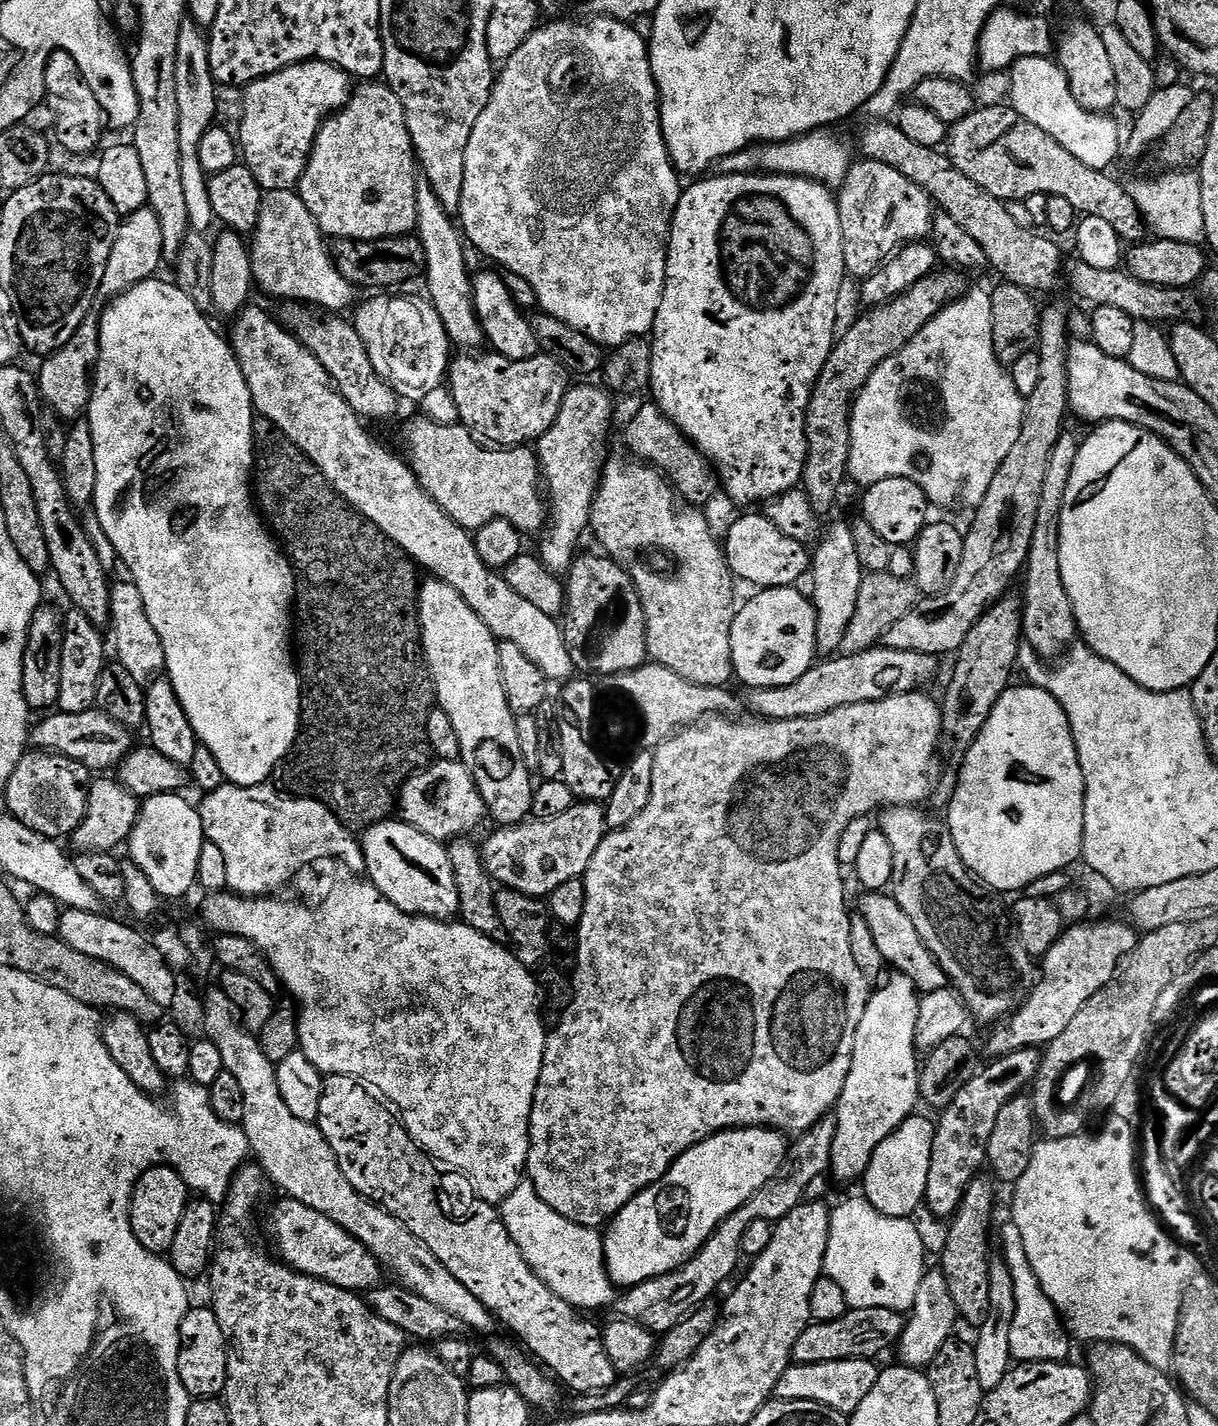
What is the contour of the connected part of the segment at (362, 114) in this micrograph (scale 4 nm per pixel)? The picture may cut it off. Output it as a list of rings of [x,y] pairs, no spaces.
[[[364,82],[355,89],[354,95],[345,108],[328,117],[323,126],[318,130],[312,153],[308,156],[308,165],[302,174],[298,191],[302,202],[306,202],[306,210],[318,222],[320,231],[325,237],[338,240],[395,240],[401,236],[415,233],[418,222],[418,196],[416,194],[416,181],[418,179],[418,161],[416,152],[412,149],[410,130],[406,122],[406,114],[402,110],[402,102],[398,102],[398,94],[394,94],[387,83]]]

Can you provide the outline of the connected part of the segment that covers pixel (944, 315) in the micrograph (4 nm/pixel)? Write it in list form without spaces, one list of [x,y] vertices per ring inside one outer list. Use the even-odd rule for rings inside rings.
[[[969,290],[954,303],[946,305],[935,318],[918,334],[914,334],[912,341],[906,345],[898,354],[886,358],[874,374],[866,382],[866,386],[856,395],[856,401],[852,404],[852,416],[849,422],[850,428],[850,454],[848,455],[848,476],[856,479],[860,486],[867,486],[874,482],[882,482],[882,478],[910,478],[922,488],[929,505],[940,508],[948,508],[955,500],[961,500],[969,504],[969,509],[974,510],[982,502],[986,490],[990,490],[990,482],[994,482],[994,474],[998,474],[998,466],[1002,466],[1002,458],[1010,454],[1014,442],[1018,442],[1018,433],[1022,430],[1022,414],[1024,413],[1024,402],[1026,397],[1014,390],[1012,373],[992,349],[992,327],[990,326],[990,295],[987,291],[975,292]]]

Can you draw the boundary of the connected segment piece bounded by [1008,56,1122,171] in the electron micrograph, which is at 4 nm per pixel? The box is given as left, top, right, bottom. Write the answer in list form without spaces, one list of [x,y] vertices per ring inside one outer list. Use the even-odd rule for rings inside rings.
[[[1045,56],[1022,57],[1009,69],[1011,94],[1009,105],[1020,116],[1054,138],[1090,169],[1107,171],[1122,152],[1122,132],[1112,116],[1082,109],[1070,94],[1069,82],[1059,64]]]

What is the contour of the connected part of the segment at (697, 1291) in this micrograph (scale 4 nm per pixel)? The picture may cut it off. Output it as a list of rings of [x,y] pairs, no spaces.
[[[835,1115],[823,1116],[809,1132],[801,1132],[789,1143],[788,1153],[774,1178],[762,1186],[734,1214],[720,1223],[714,1234],[696,1251],[692,1259],[686,1261],[681,1268],[670,1274],[662,1274],[658,1278],[650,1278],[646,1282],[636,1284],[627,1289],[617,1299],[614,1308],[623,1319],[650,1330],[653,1334],[663,1334],[674,1330],[678,1322],[692,1315],[697,1308],[707,1305],[708,1300],[732,1275],[742,1261],[742,1233],[753,1222],[763,1220],[778,1221],[786,1218],[790,1210],[805,1203],[810,1182],[821,1179],[829,1171],[832,1163],[832,1147],[836,1133]]]

